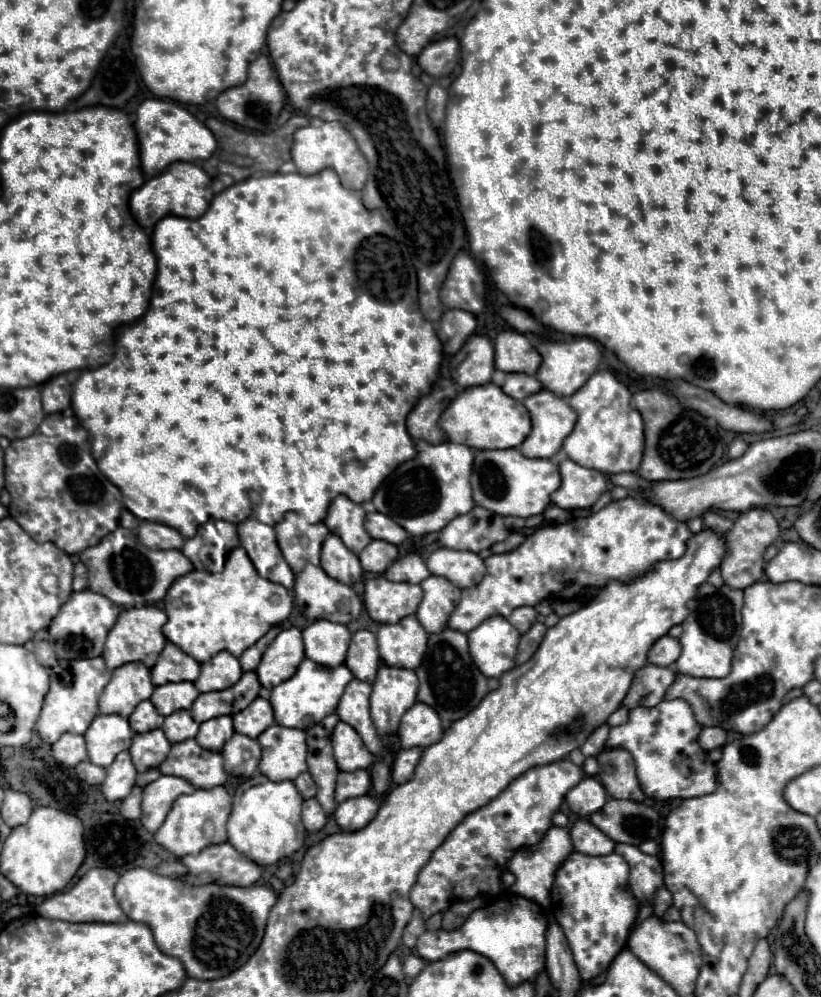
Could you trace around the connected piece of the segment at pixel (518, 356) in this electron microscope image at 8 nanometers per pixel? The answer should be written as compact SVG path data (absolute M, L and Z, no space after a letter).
M502 330L496 340L496 370L500 372L524 372L534 374L540 366L540 354L528 342L528 338L516 330Z

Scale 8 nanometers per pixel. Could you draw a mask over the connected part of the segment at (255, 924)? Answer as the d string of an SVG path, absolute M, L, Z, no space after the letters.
M136 866L120 876L116 884L116 900L130 920L144 922L152 928L158 948L164 954L178 958L184 964L190 978L214 980L228 976L230 972L240 968L248 960L248 956L252 956L252 952L256 952L264 936L268 912L276 904L276 894L272 888L262 884L254 884L252 888L236 888L222 884L190 886L182 878L160 876L150 868Z

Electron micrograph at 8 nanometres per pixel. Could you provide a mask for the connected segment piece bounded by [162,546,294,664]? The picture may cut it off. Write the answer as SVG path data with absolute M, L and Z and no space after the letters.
M238 546L226 558L226 566L220 574L192 570L188 576L174 580L168 596L164 598L168 622L164 624L162 632L172 644L176 644L182 652L188 652L188 656L200 664L210 660L220 650L240 656L272 626L282 624L290 616L292 602L292 594L282 584L264 580L256 568L252 568L244 548Z

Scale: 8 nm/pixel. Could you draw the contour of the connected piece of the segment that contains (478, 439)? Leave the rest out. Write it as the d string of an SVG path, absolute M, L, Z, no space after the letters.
M488 382L484 386L466 388L460 392L440 416L440 428L450 442L468 444L474 450L496 450L496 448L518 448L530 432L530 416L522 402L512 400L502 392L500 386Z

